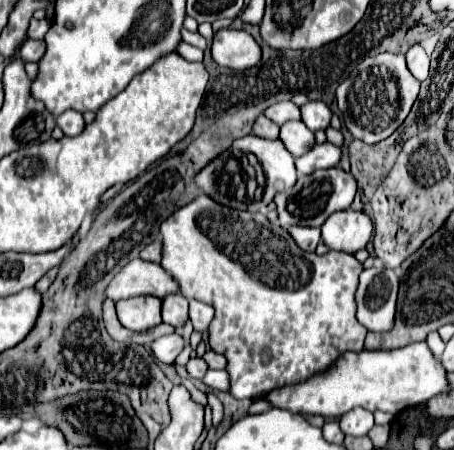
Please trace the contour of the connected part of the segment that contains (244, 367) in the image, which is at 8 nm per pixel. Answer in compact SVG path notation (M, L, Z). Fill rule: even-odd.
M199 195L195 203L181 207L161 227L161 265L181 285L181 295L213 305L215 317L209 325L209 345L227 357L231 375L231 395L235 399L253 397L285 385L295 385L313 375L329 371L347 351L363 351L367 329L357 321L355 291L363 263L343 251L325 255L305 253L281 225L273 225L267 215L229 209L209 195Z

